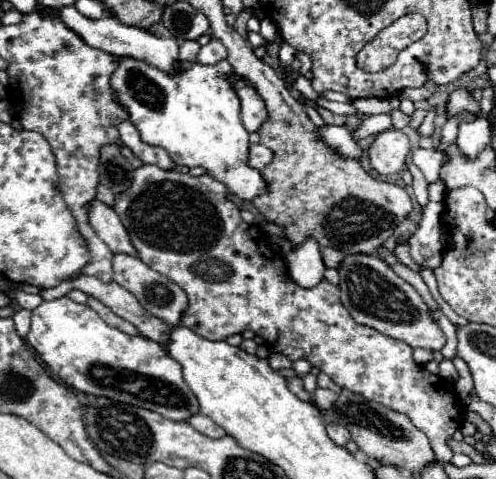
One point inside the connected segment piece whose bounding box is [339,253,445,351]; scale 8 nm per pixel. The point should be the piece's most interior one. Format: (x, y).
(373, 293)

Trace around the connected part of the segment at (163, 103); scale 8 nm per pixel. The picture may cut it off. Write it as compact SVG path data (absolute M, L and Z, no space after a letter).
M119 59L117 73L113 73L113 89L117 89L117 99L129 111L129 121L139 129L141 139L149 145L163 147L177 165L185 167L203 167L209 177L223 183L231 195L237 195L243 201L253 201L267 193L267 181L259 169L249 165L249 133L239 117L239 97L229 85L227 73L233 73L233 67L227 61L217 65L201 63L179 63L179 73L169 77L159 69L137 59Z

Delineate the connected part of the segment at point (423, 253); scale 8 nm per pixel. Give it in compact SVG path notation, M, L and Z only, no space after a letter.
M435 181L429 185L429 203L423 209L423 219L415 233L411 233L405 241L409 247L411 259L419 267L427 267L435 271L443 259L443 247L439 241L441 227L443 227L443 213L445 213L445 193L447 187L443 181Z

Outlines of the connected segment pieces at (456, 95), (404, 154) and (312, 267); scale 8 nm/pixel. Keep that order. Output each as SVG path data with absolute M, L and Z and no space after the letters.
M457 89L451 93L451 101L447 105L447 113L449 117L451 115L457 115L457 113L463 113L463 111L471 111L475 115L479 115L479 103L473 99L471 93L467 93L465 89Z
M389 129L379 133L379 137L373 141L369 149L369 159L377 173L391 175L399 173L405 167L409 151L409 139L401 131Z
M307 237L301 245L295 245L285 257L291 279L299 287L315 287L325 273L325 263L319 251L319 243L313 237Z

